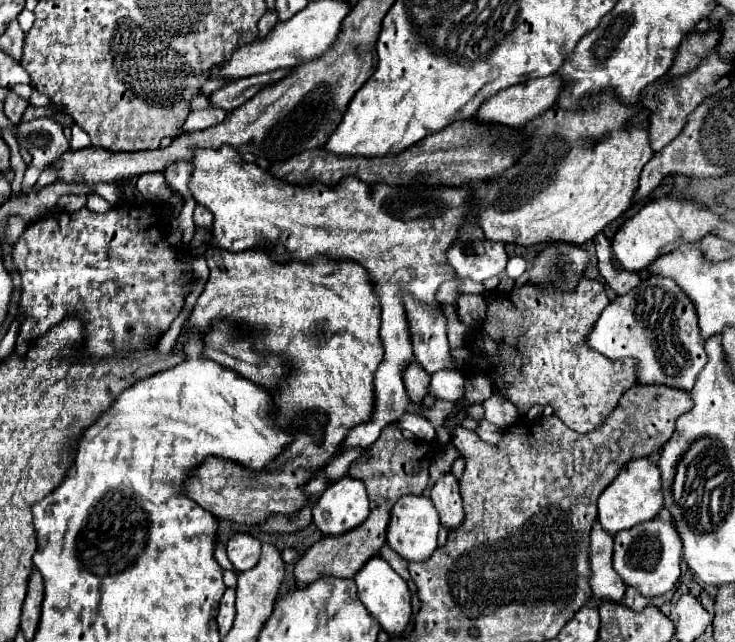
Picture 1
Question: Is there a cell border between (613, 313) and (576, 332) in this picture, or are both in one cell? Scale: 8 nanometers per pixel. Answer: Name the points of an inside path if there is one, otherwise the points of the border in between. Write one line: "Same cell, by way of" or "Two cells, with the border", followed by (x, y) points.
Two cells, with the border (611, 301), (602, 310), (594, 327), (586, 336), (585, 345), (588, 345), (588, 348), (594, 350), (595, 353), (612, 359)

